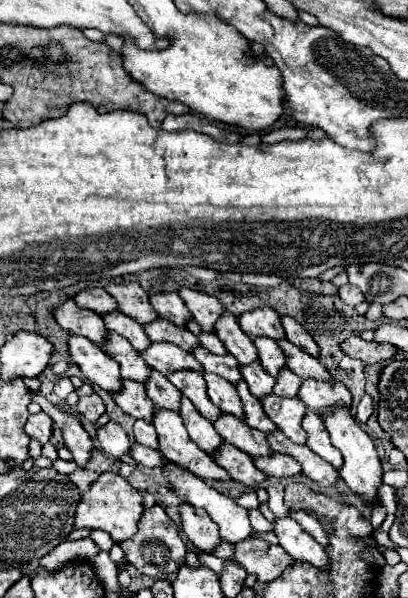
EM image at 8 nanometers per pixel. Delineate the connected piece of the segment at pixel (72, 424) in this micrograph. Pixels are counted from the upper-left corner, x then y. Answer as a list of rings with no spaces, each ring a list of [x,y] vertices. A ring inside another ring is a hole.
[[[38,393],[32,395],[32,401],[36,401],[36,403],[42,407],[42,411],[54,421],[54,427],[62,431],[64,443],[66,443],[66,447],[70,449],[74,461],[78,463],[78,467],[84,467],[94,445],[92,445],[90,435],[84,431],[82,423],[78,421],[78,417],[72,415],[70,411],[58,409],[54,403],[50,403],[46,397],[42,397],[42,395],[38,395]]]

